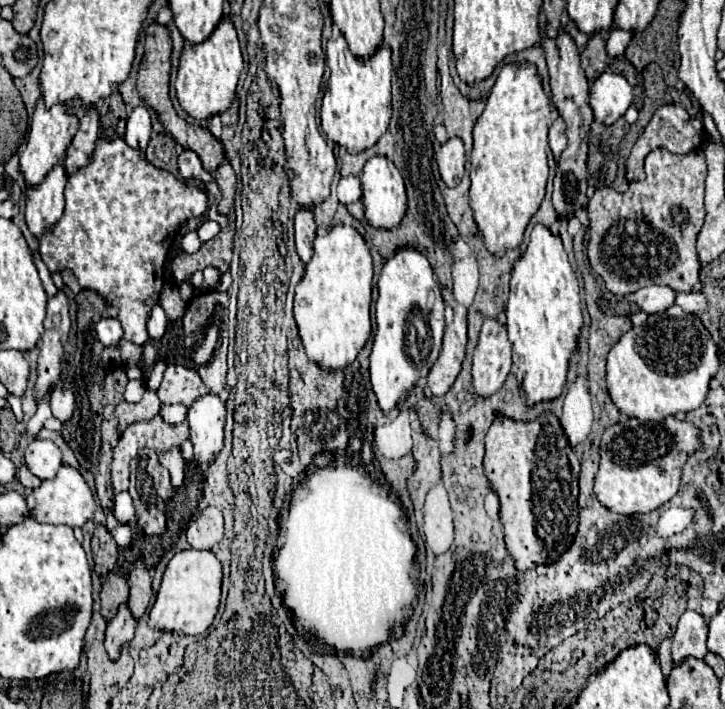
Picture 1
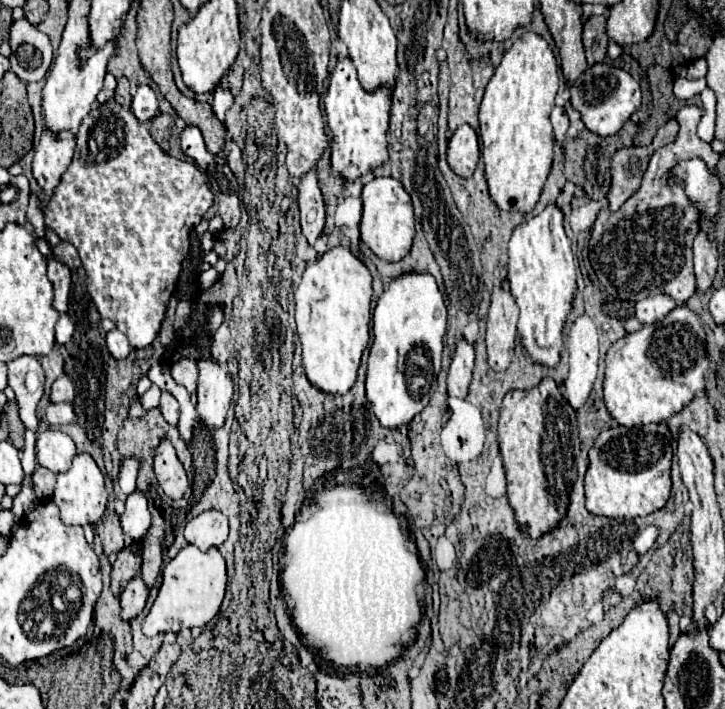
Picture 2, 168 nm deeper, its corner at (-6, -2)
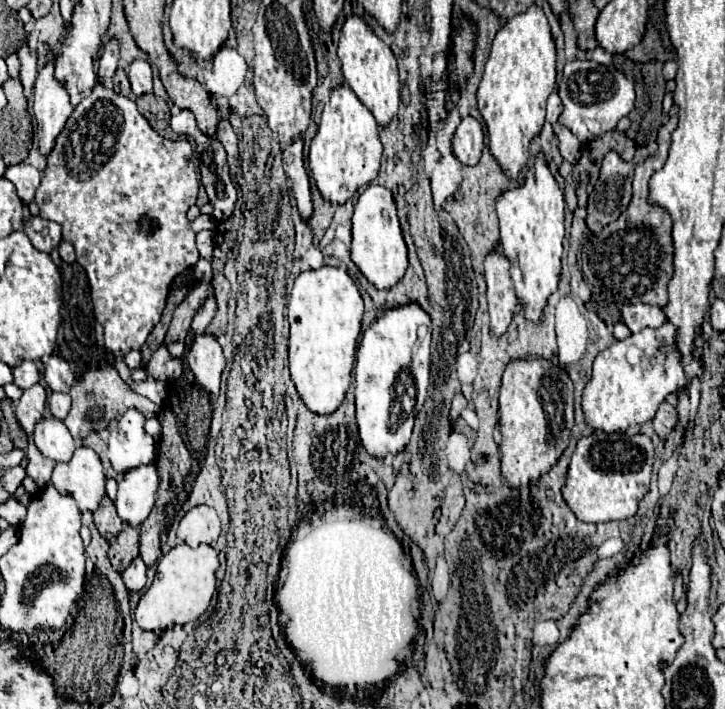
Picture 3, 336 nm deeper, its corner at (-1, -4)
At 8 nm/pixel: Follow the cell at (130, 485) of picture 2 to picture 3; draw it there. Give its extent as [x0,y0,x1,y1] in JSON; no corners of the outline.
[109,408,157,474]

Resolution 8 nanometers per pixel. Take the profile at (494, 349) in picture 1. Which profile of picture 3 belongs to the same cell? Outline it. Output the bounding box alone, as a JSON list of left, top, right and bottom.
[485,250,517,338]

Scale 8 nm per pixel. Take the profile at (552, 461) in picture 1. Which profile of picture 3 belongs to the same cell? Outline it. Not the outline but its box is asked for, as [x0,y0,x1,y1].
[499,360,573,488]

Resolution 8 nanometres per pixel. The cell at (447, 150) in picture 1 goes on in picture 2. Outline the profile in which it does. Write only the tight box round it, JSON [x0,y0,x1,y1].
[448,124,480,176]

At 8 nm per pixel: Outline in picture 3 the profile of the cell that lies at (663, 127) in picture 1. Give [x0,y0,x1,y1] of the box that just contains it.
[587,142,657,232]

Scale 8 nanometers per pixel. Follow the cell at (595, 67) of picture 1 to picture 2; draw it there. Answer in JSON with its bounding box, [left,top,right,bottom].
[584,16,608,66]

